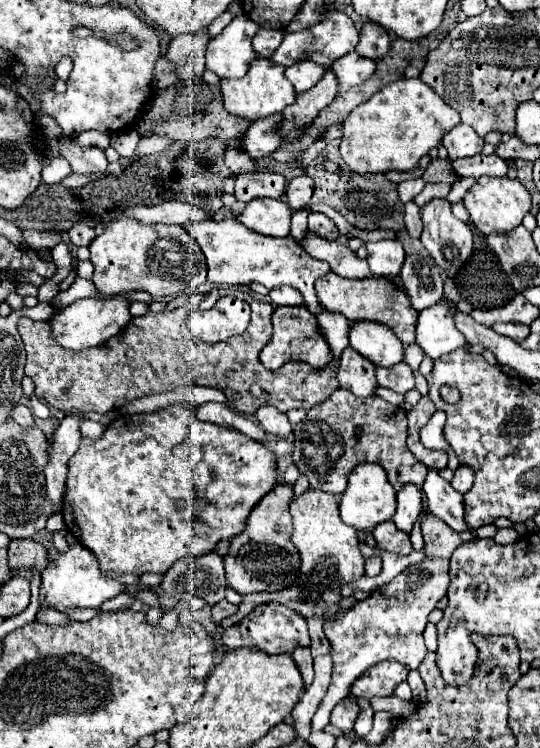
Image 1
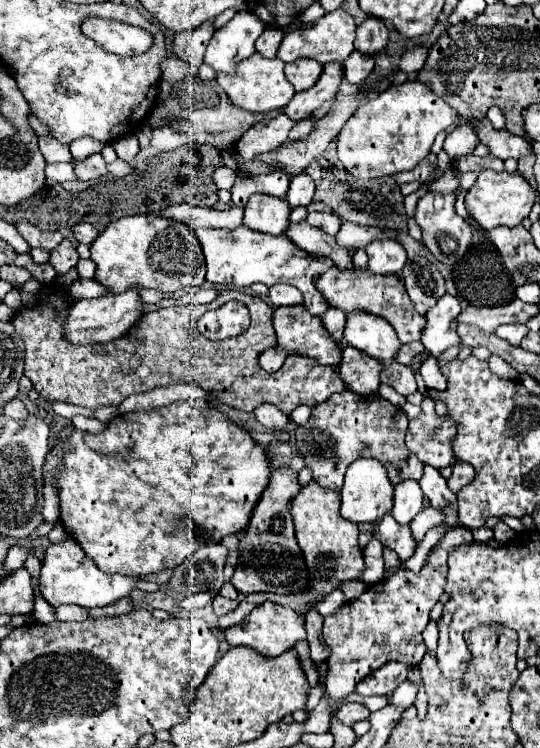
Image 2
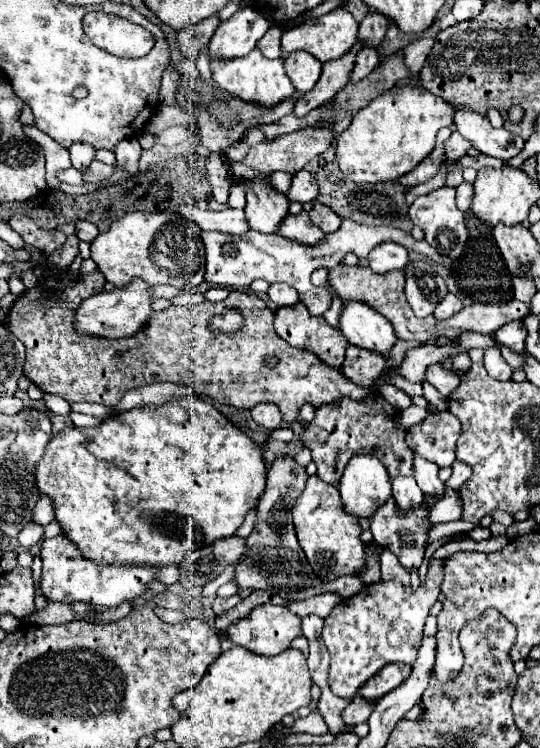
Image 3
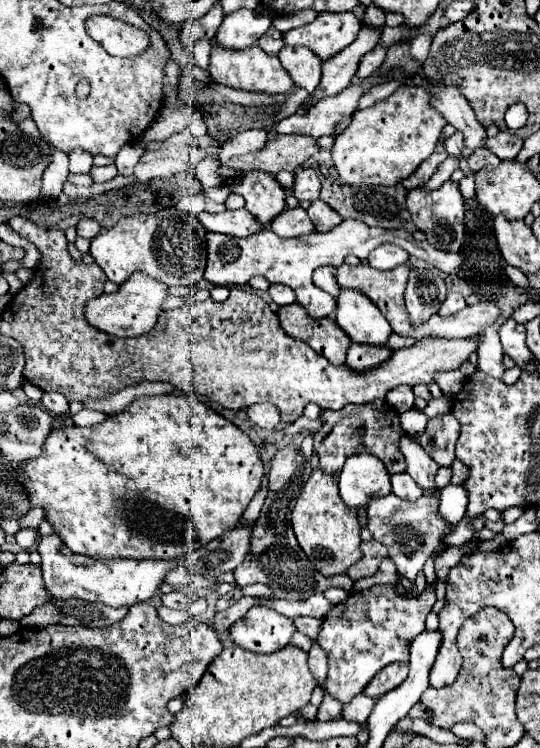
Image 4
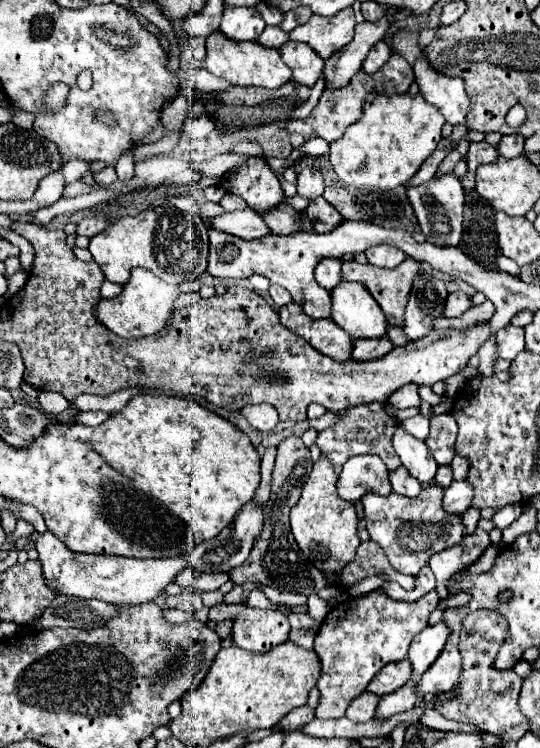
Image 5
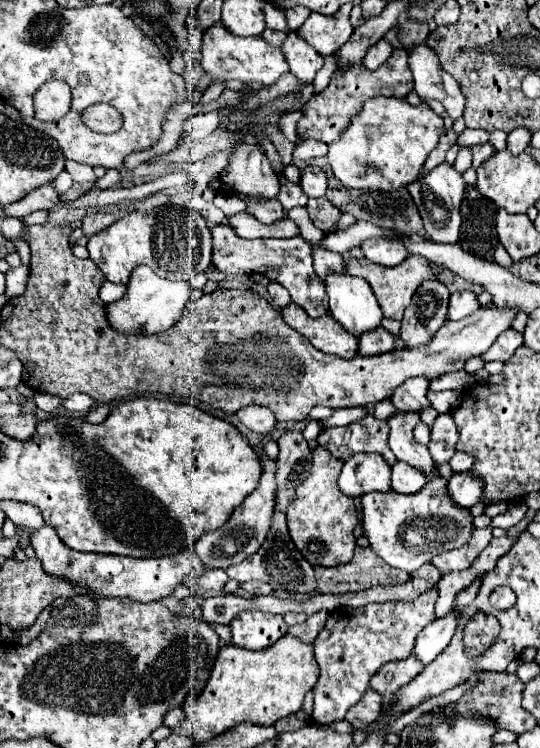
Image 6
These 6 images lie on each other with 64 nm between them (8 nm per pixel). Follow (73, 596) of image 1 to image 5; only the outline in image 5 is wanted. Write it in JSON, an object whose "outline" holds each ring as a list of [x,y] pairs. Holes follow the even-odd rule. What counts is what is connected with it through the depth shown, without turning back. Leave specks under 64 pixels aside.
{"outline":[[[44,532],[36,538],[36,550],[40,554],[40,564],[46,584],[64,596],[96,598],[112,606],[134,606],[154,600],[174,576],[186,568],[186,556],[160,558],[160,560],[138,560],[122,556],[98,556],[98,554],[78,554],[68,550],[52,532]]]}

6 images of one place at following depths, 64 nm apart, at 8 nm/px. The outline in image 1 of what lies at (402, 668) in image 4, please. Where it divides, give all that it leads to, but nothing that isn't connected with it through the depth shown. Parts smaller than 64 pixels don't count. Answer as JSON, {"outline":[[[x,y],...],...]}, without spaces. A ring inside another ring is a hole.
{"outline":[[[384,660],[374,668],[368,668],[358,680],[354,680],[350,692],[358,698],[374,698],[374,696],[392,696],[396,686],[404,682],[408,670],[396,660]]]}

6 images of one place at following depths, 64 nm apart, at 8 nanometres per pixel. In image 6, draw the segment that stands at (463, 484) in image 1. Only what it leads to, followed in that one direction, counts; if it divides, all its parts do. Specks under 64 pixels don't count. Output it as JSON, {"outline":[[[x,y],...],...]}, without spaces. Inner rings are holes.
{"outline":[[[456,452],[456,454],[452,456],[452,460],[450,460],[450,466],[452,466],[452,470],[454,470],[456,474],[468,472],[468,470],[472,468],[472,456],[464,456],[462,452]]]}

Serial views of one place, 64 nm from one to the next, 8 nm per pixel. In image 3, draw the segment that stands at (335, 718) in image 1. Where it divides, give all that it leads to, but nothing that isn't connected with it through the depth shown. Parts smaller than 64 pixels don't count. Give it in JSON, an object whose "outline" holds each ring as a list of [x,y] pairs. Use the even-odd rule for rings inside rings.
{"outline":[[[356,696],[356,698],[344,708],[342,720],[344,720],[346,724],[356,726],[356,724],[360,724],[360,722],[366,722],[368,716],[370,716],[370,712],[372,712],[372,706],[368,704],[368,700]]]}

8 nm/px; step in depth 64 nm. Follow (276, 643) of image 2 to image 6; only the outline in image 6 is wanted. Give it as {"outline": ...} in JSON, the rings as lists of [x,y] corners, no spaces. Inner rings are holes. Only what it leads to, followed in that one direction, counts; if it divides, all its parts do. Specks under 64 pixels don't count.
{"outline":[[[260,610],[240,612],[232,622],[232,642],[246,650],[264,650],[288,634],[288,624],[280,614]]]}

